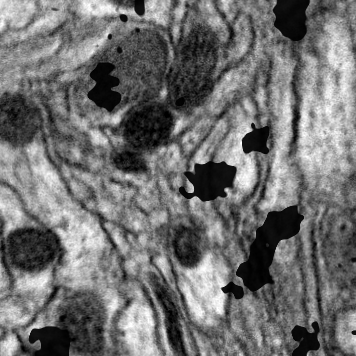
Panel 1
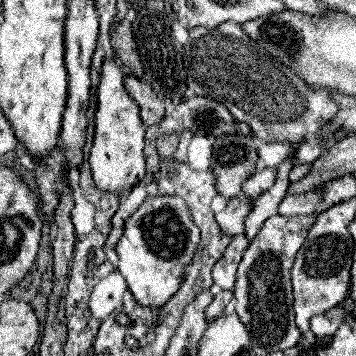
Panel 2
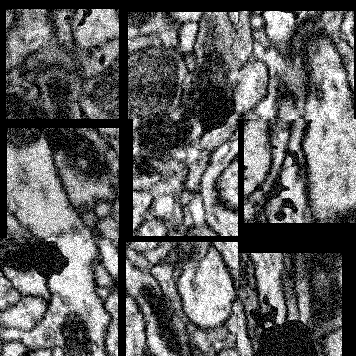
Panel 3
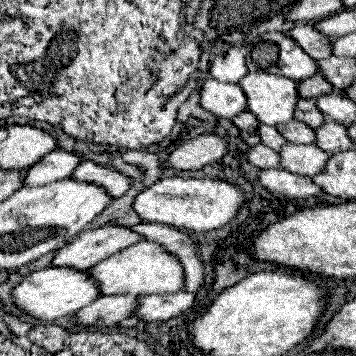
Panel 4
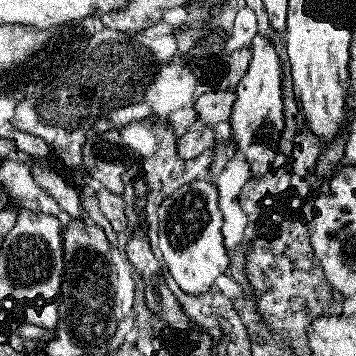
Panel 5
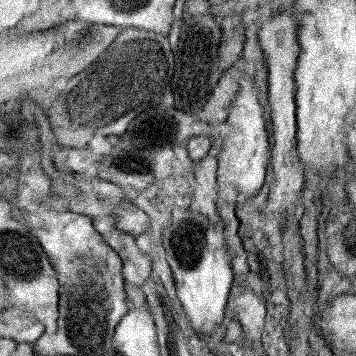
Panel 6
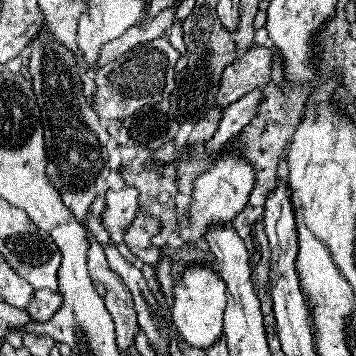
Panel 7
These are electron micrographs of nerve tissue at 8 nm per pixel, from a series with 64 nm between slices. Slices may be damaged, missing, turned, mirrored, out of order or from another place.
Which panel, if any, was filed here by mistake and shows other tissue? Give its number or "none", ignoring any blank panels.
4

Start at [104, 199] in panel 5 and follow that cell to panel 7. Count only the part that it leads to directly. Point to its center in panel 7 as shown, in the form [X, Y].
[142, 228]

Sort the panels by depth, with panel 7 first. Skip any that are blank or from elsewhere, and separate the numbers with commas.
7, 3, 1, 6, 2, 5

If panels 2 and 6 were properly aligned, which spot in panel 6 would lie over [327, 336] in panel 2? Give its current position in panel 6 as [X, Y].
[23, 345]

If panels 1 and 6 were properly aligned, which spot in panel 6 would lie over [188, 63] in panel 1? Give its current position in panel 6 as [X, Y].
[187, 69]

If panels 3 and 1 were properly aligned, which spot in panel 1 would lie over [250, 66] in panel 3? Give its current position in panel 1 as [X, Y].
[250, 58]

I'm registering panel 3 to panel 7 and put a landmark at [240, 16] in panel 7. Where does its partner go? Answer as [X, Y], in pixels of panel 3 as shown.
[240, 23]

